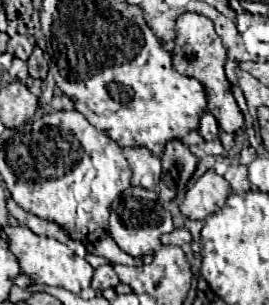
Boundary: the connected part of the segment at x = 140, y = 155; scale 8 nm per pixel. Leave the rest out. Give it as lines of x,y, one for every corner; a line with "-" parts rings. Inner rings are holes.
128,146
128,148
124,148
124,156
126,156
126,160
130,164
130,170
132,170
132,186
140,186
140,180
146,174
152,174
155,183
158,183
162,174
161,161
148,148

